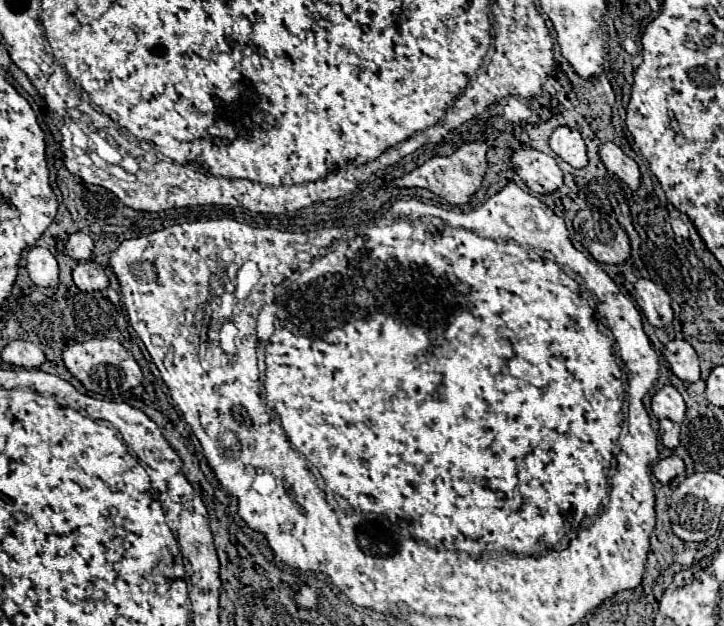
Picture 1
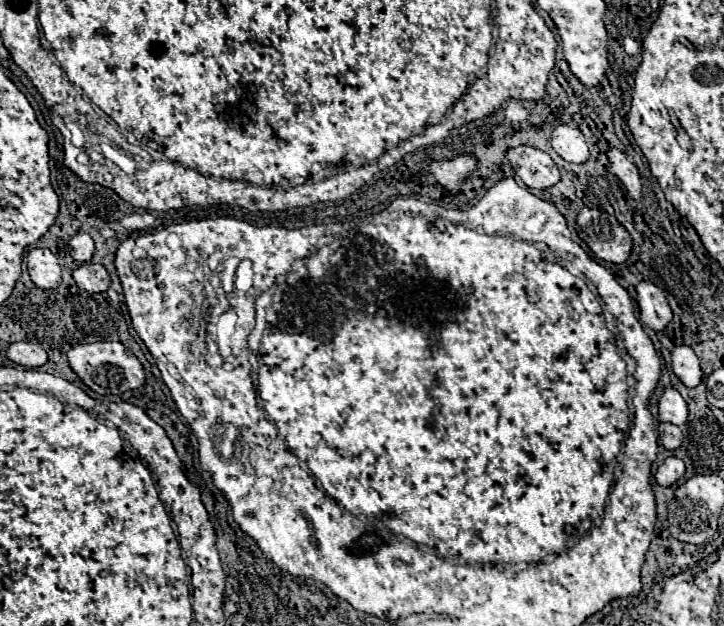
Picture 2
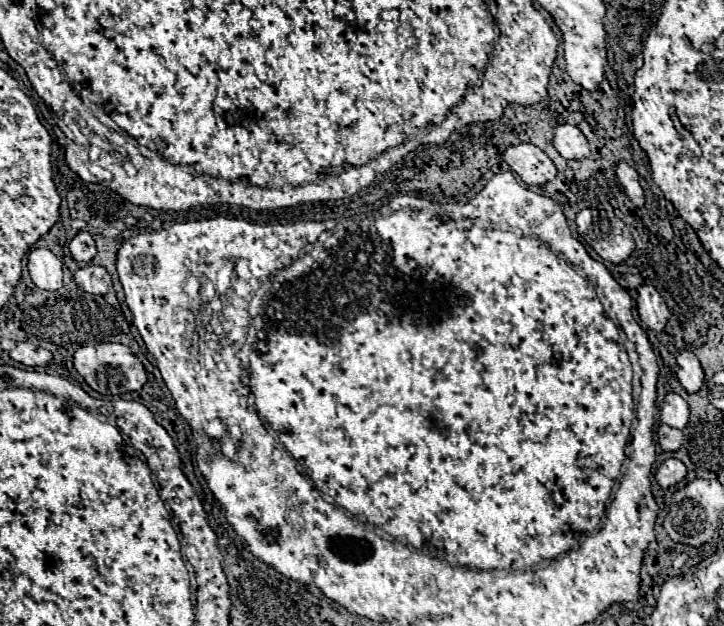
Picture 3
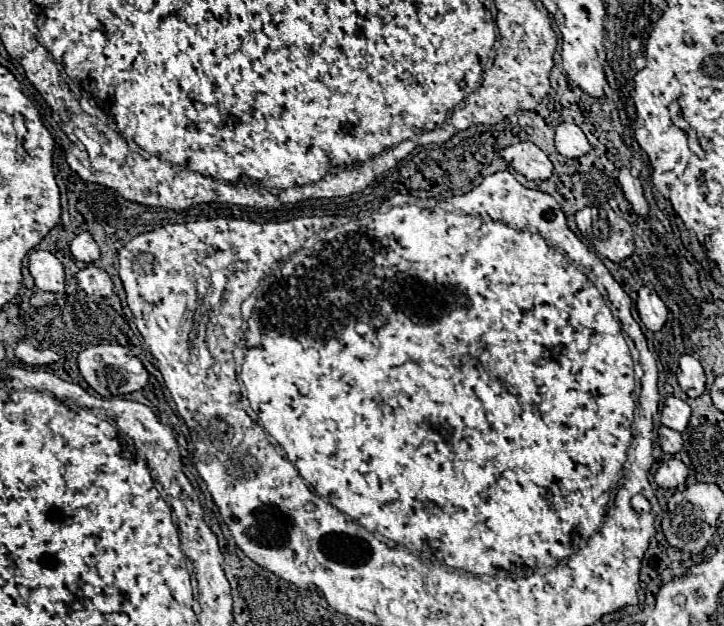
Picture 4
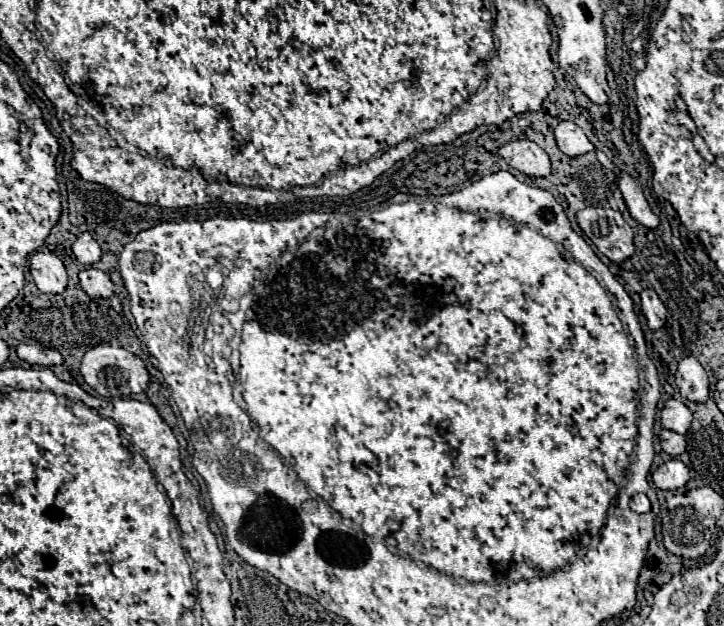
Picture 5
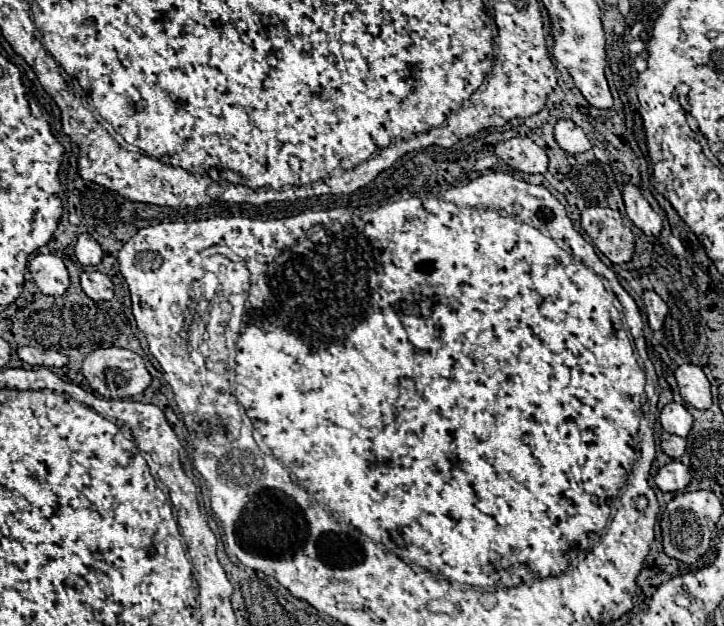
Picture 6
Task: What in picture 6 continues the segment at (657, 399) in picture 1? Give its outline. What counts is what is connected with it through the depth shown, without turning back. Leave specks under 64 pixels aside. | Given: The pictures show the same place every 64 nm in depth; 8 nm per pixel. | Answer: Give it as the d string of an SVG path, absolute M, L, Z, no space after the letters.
M670 402L662 408L660 412L660 424L666 432L676 434L676 436L688 436L690 428L692 428L692 414L686 410L686 406L678 404L678 402Z

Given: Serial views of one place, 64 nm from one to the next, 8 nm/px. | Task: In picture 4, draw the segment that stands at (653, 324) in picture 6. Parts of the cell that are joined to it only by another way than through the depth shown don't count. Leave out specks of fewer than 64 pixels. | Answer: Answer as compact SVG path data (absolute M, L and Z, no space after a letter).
M640 288L638 290L638 302L636 302L636 310L640 314L640 320L644 322L644 326L652 332L662 330L666 316L668 316L668 308L664 306L664 302L660 300L660 296L656 294L654 288Z

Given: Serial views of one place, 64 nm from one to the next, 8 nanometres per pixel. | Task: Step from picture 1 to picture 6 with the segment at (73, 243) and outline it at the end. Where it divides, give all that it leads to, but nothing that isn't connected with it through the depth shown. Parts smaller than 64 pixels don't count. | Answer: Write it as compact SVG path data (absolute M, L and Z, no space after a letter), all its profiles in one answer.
M90 234L78 236L78 242L76 242L74 250L76 250L78 262L84 264L84 266L96 266L102 260L102 248Z

